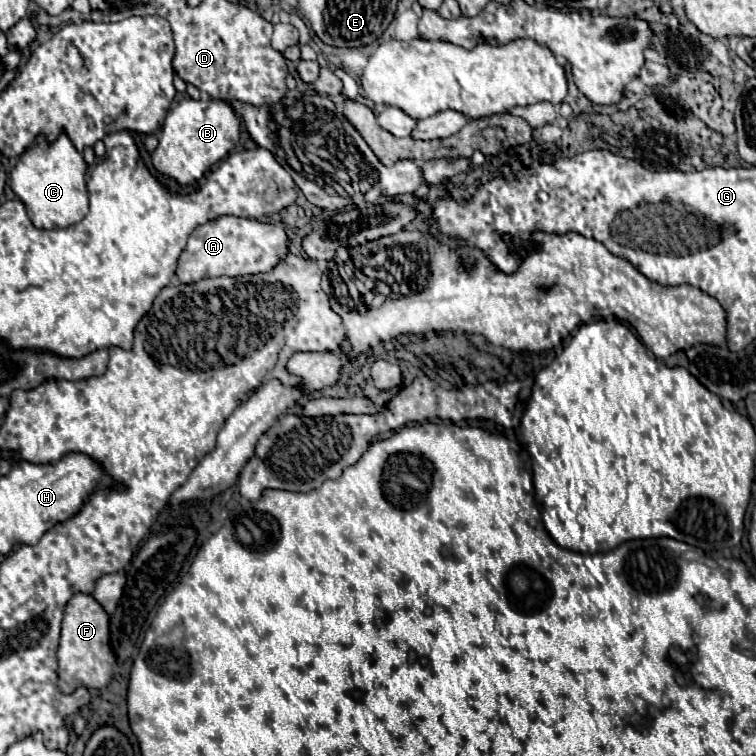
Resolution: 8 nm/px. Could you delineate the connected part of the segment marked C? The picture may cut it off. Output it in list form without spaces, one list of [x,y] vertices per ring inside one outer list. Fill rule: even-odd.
[[[61,133],[55,141],[47,141],[45,135],[37,135],[35,141],[19,155],[9,179],[11,189],[25,203],[33,225],[39,229],[59,229],[81,221],[89,211],[85,175],[87,163],[83,155],[73,147],[69,137]]]

